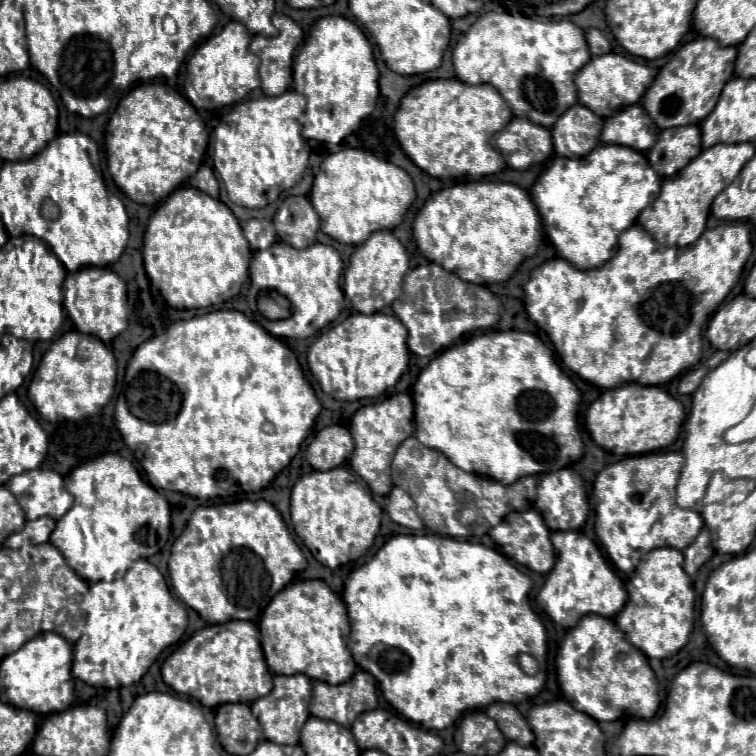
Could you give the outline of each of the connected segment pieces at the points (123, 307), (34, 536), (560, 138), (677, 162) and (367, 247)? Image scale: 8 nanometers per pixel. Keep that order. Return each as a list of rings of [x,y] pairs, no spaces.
[[[84,267],[76,273],[70,272],[64,281],[64,309],[78,331],[108,343],[128,327],[126,283],[106,267]]]
[[[40,517],[40,519],[34,519],[34,521],[26,521],[22,533],[24,533],[32,543],[42,545],[42,543],[48,541],[48,537],[50,537],[50,533],[52,533],[52,529],[54,529],[54,523],[56,523],[56,521],[50,519],[50,517]]]
[[[572,105],[552,127],[554,151],[562,157],[588,155],[600,139],[602,119],[588,107]]]
[[[686,125],[660,131],[658,141],[646,153],[646,157],[660,177],[672,177],[684,169],[686,163],[690,163],[700,151],[700,127]]]
[[[390,230],[376,231],[370,239],[356,247],[344,273],[343,290],[360,313],[376,313],[400,295],[402,279],[408,273],[408,255],[402,243]]]

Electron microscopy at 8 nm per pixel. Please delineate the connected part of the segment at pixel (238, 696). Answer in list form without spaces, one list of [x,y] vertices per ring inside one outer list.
[[[228,621],[196,631],[162,665],[162,679],[176,693],[198,699],[204,707],[252,703],[270,693],[272,673],[266,667],[260,633],[252,621]]]

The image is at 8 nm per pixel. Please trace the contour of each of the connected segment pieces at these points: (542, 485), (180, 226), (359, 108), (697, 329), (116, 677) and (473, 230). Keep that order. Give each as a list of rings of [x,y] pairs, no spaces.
[[[562,469],[562,471],[552,471],[552,473],[542,475],[538,481],[536,507],[542,513],[542,519],[550,531],[580,529],[588,515],[588,503],[586,503],[586,491],[584,491],[582,477],[572,469]]]
[[[194,187],[176,189],[150,217],[142,247],[144,269],[150,283],[162,293],[166,303],[174,309],[198,309],[220,305],[236,297],[248,279],[250,245],[240,229],[234,213],[220,201]]]
[[[340,15],[320,17],[312,25],[310,35],[300,47],[294,63],[294,89],[307,100],[306,109],[292,109],[296,119],[300,119],[306,111],[302,135],[306,139],[338,145],[374,111],[378,99],[378,79],[380,71],[362,29]]]
[[[740,221],[722,223],[718,225],[716,229],[706,229],[700,239],[688,247],[664,247],[660,243],[656,243],[650,233],[638,225],[632,225],[630,229],[626,229],[622,235],[620,235],[620,245],[618,245],[618,253],[608,261],[604,263],[602,267],[598,269],[592,269],[592,271],[582,271],[582,269],[576,269],[572,267],[566,259],[562,257],[554,257],[554,259],[548,259],[544,261],[540,267],[532,269],[530,271],[530,279],[528,283],[524,285],[524,305],[526,305],[526,313],[528,317],[548,333],[550,341],[554,343],[554,349],[556,353],[560,355],[562,363],[576,375],[580,375],[582,379],[598,385],[598,387],[618,387],[618,385],[624,385],[624,383],[642,383],[642,385],[662,385],[674,377],[678,377],[682,371],[694,367],[700,357],[702,357],[702,327],[706,325],[706,321],[710,319],[710,315],[716,311],[716,307],[720,307],[720,303],[728,297],[728,293],[732,291],[732,287],[736,285],[736,281],[740,279],[742,275],[742,269],[744,269],[744,263],[748,259],[748,255],[752,253],[752,245],[750,245],[750,233],[748,233],[748,227],[746,224]]]
[[[138,559],[120,579],[90,585],[84,617],[86,629],[74,645],[72,675],[88,685],[110,689],[140,681],[158,655],[174,645],[188,627],[186,605],[172,597],[162,573],[146,559]]]
[[[466,181],[436,191],[418,211],[412,225],[412,233],[420,253],[428,261],[434,261],[446,271],[458,275],[460,279],[478,285],[508,281],[516,267],[526,257],[532,257],[538,251],[540,241],[543,241],[542,221],[528,191],[514,183],[496,181]]]

